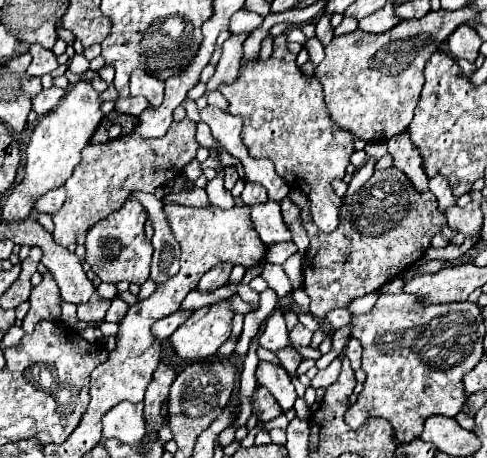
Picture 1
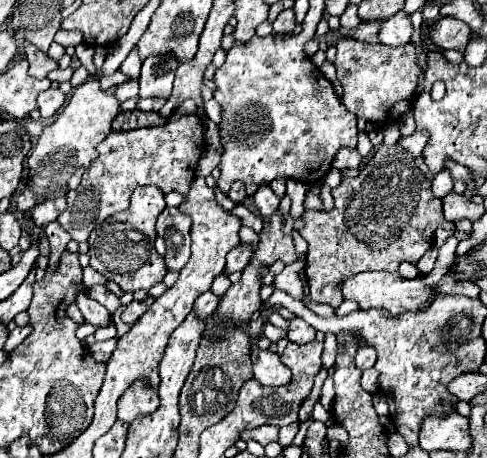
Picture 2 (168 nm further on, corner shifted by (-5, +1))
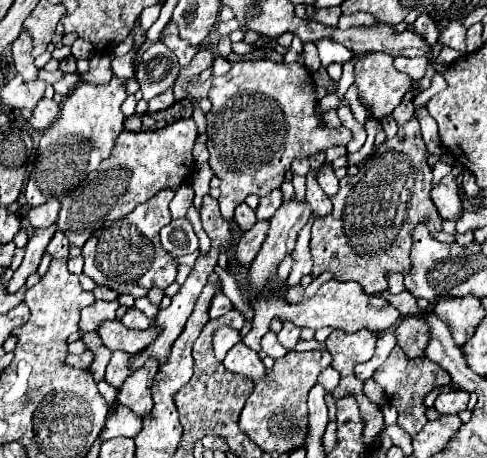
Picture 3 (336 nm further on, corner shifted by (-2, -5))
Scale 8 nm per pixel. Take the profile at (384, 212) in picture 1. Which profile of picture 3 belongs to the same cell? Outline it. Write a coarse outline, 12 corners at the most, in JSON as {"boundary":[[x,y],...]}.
{"boundary":[[412,116],[312,224],[314,276],[388,288],[442,218]]}

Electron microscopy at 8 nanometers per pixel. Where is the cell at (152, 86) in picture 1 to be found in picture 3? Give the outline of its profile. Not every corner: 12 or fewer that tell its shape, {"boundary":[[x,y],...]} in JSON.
{"boundary":[[160,42],[138,62],[144,100],[174,86],[180,64]]}

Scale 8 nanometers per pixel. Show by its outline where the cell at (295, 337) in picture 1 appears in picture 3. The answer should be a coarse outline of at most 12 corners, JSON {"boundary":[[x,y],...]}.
{"boundary":[[282,322],[278,340],[292,350],[300,340],[300,328],[292,322]]}

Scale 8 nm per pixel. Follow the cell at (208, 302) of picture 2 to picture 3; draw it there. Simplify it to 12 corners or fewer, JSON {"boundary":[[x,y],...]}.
{"boundary":[[220,292],[210,306],[210,318],[232,310],[232,302]]}

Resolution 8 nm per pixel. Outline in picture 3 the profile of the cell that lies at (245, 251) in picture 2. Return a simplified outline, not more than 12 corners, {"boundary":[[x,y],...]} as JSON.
{"boundary":[[258,220],[236,246],[236,260],[252,264],[266,240],[268,220]]}

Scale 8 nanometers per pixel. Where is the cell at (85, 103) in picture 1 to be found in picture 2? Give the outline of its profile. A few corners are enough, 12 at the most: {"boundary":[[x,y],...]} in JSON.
{"boundary":[[99,80],[73,88],[27,156],[17,210],[79,186],[119,114]]}

